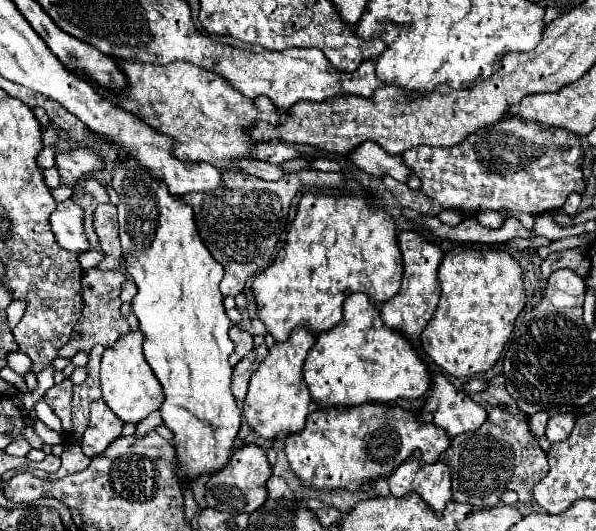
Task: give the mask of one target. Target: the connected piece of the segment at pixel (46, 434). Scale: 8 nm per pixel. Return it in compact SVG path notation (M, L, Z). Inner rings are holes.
M36 421L34 429L36 429L38 437L40 437L46 445L60 445L60 443L64 443L64 431L52 431L52 429L48 429L42 421Z

